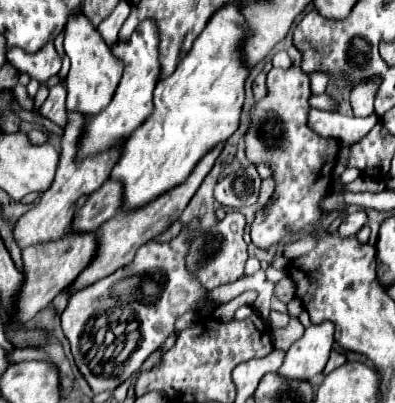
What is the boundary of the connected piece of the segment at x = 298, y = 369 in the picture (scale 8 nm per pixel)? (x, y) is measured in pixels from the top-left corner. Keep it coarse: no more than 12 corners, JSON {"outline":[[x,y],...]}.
{"outline":[[333,324],[309,326],[277,374],[315,384],[333,348]]}

